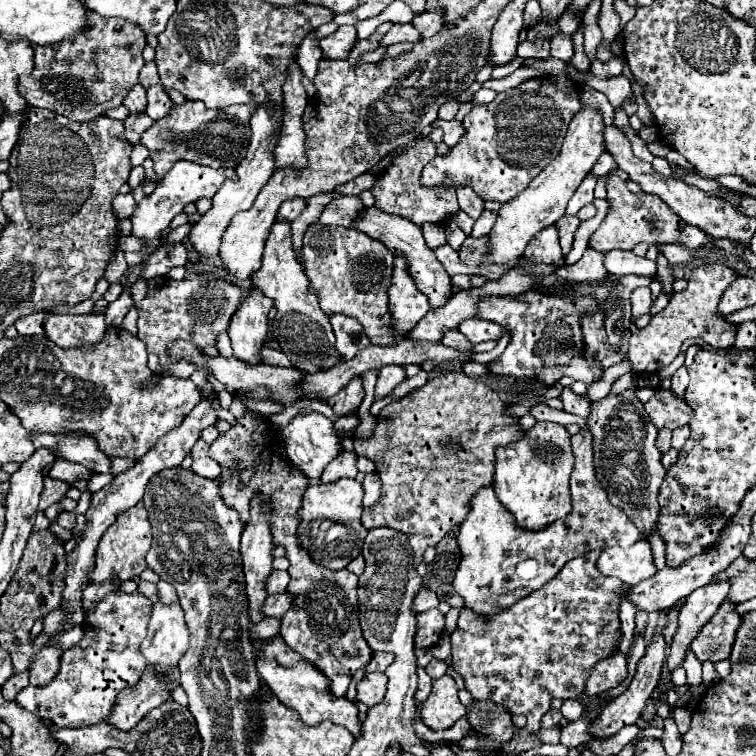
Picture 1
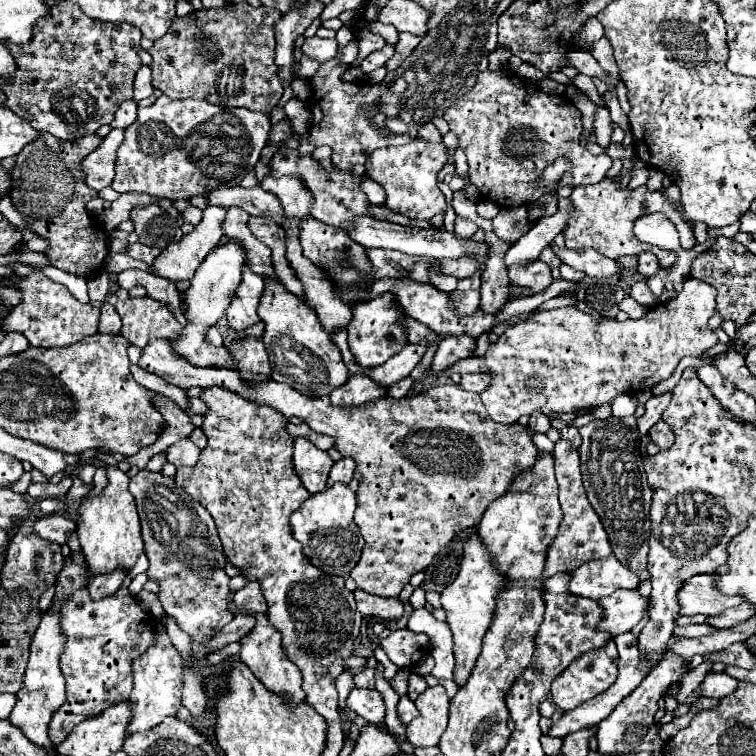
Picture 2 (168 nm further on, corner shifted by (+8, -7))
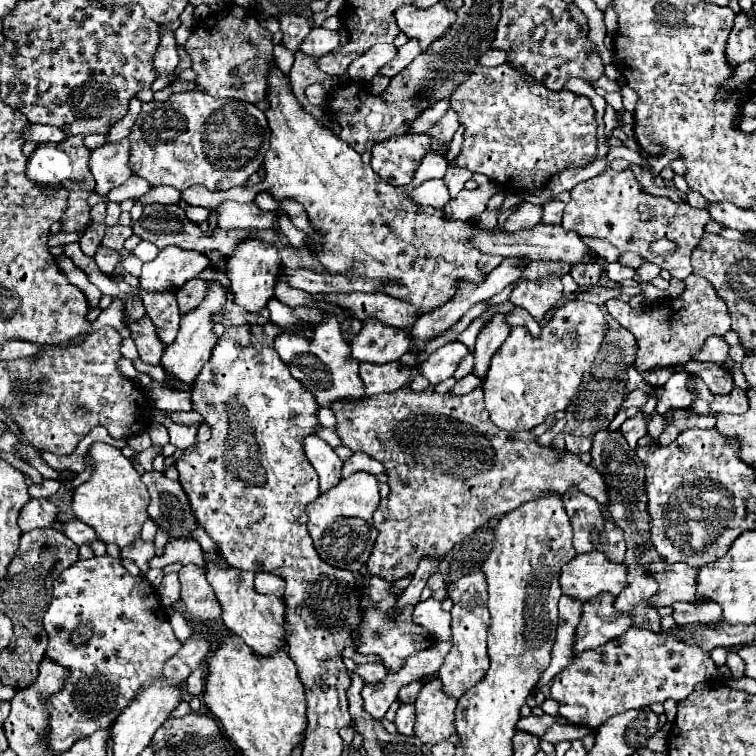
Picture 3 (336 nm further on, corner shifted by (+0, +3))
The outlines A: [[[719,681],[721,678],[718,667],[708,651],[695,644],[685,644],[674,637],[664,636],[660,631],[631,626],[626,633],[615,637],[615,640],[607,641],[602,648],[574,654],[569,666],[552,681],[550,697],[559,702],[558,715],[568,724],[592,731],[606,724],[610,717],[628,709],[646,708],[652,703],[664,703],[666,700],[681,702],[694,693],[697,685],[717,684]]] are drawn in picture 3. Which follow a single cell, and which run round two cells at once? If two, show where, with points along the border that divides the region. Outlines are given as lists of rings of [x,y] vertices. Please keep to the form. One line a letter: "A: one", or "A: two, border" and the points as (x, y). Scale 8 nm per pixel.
A: one

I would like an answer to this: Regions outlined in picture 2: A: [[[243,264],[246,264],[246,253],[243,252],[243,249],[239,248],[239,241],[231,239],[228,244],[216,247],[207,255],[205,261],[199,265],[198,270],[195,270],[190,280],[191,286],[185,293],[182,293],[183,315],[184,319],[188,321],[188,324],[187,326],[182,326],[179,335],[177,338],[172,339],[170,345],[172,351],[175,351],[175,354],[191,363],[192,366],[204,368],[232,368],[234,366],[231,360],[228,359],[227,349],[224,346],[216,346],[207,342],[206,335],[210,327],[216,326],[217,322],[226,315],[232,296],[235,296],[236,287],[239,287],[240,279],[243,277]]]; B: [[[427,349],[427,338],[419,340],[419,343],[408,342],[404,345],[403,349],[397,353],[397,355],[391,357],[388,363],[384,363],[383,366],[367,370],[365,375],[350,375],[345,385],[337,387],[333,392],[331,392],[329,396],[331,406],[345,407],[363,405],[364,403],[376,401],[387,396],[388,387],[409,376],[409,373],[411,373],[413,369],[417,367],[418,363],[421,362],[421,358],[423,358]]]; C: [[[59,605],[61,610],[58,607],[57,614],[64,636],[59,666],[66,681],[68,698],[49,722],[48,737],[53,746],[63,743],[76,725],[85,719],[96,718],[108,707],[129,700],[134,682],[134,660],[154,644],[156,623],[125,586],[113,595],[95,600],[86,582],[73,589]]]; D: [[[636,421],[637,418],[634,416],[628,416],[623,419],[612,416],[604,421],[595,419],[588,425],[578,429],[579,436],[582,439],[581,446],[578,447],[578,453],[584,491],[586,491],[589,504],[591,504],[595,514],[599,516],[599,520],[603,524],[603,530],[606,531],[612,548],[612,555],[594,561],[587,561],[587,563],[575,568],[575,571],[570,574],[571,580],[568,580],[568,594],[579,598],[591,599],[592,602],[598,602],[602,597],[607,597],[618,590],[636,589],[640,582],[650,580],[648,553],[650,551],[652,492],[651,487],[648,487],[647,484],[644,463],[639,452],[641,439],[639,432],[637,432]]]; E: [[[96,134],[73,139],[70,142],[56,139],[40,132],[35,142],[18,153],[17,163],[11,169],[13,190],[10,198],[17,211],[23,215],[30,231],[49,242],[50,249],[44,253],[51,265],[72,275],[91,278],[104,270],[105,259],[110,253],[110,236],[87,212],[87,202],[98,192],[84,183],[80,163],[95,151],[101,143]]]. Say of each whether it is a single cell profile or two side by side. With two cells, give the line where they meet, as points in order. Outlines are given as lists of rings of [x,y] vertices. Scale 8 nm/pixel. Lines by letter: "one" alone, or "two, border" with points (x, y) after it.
A: one
B: two, border (366, 374), (377, 380), (387, 387)
C: one
D: two, border (612, 555), (628, 567), (640, 581)
E: one

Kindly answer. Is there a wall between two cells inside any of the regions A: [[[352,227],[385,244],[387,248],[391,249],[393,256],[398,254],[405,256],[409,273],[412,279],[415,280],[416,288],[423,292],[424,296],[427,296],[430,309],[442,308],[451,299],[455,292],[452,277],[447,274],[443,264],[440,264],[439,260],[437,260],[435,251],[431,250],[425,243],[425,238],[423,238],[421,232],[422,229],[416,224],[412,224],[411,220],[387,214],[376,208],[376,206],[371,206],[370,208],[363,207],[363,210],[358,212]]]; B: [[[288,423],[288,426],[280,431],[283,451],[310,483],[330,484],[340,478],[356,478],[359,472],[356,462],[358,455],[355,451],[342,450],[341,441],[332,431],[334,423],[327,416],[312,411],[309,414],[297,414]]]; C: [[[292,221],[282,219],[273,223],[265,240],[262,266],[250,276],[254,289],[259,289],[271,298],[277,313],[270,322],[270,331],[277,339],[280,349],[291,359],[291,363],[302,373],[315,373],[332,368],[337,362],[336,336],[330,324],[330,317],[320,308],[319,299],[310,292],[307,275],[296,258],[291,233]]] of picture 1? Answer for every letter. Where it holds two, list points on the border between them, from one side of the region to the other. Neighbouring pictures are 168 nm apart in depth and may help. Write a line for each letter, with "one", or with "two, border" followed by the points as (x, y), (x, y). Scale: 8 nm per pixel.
A: one
B: two, border (342, 451), (322, 470), (319, 481)
C: one

